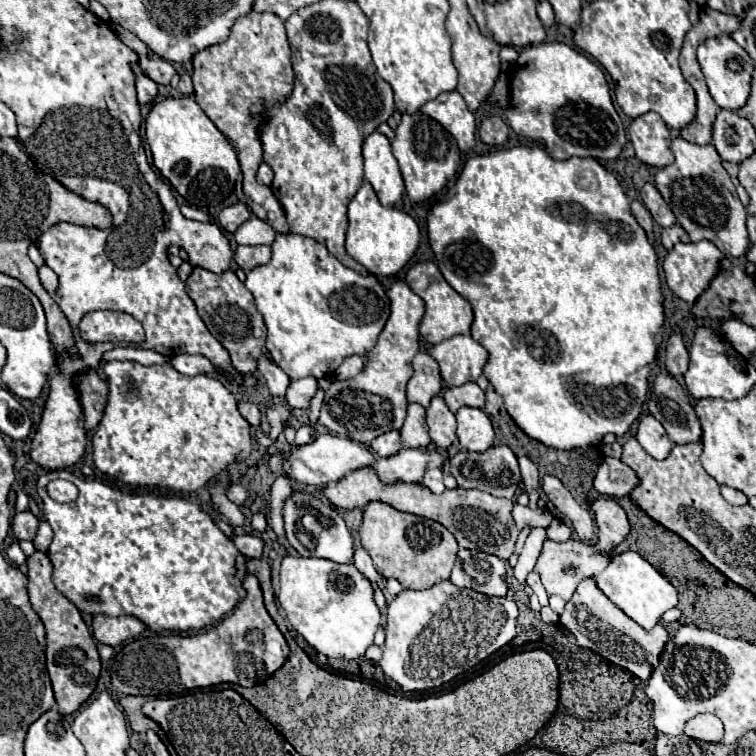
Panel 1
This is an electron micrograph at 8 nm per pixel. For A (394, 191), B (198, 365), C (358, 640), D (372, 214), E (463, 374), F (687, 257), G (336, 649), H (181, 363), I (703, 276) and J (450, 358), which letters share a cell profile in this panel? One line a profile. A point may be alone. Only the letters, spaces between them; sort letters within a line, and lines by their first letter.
A
B H
C G
D
E J
F I

